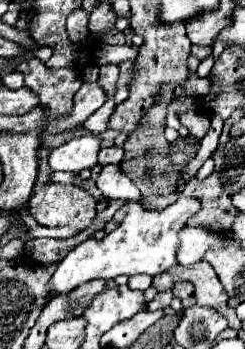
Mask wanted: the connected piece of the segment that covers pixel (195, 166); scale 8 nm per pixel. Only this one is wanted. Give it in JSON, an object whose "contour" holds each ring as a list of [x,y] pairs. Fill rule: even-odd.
{"contour":[[[214,115],[214,119],[212,119],[212,125],[210,125],[210,129],[208,129],[208,133],[204,135],[204,139],[202,139],[202,145],[200,145],[200,149],[198,149],[198,153],[196,153],[196,159],[188,165],[188,169],[186,169],[186,173],[182,175],[182,179],[184,181],[188,181],[192,175],[196,175],[196,171],[200,169],[200,165],[216,151],[216,145],[218,145],[218,137],[220,137],[220,133],[222,133],[222,125],[224,125],[224,121],[220,121],[220,117],[218,115]]]}

